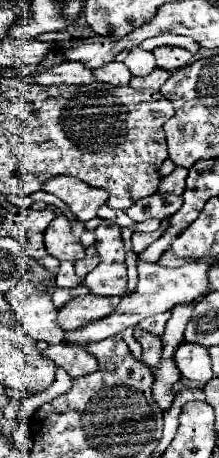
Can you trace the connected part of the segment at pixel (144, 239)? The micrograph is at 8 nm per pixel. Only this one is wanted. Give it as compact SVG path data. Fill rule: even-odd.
M157 230L153 234L145 234L145 232L133 232L133 252L143 252L143 248L147 248L151 242L155 242L163 232Z

